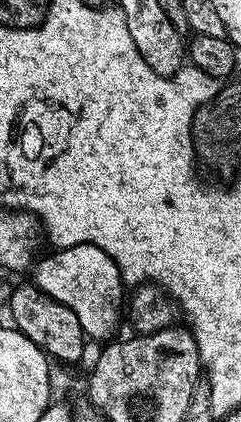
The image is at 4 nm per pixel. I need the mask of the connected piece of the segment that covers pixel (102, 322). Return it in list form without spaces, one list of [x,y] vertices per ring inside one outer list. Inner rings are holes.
[[[87,243],[63,247],[50,254],[54,255],[48,256],[47,259],[39,258],[37,260],[36,266],[33,268],[33,271],[35,270],[33,282],[45,295],[60,301],[60,305],[68,305],[68,309],[72,309],[72,313],[76,313],[76,317],[80,317],[83,336],[90,338],[91,335],[94,339],[106,339],[102,341],[113,340],[117,336],[114,334],[118,331],[118,322],[121,319],[123,322],[124,319],[124,295],[122,299],[124,284],[116,261],[108,253],[104,253],[104,249]]]

